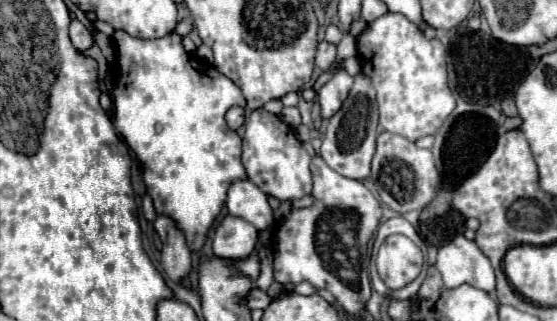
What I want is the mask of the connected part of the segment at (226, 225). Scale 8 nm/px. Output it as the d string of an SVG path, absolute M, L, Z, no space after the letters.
M225 215L225 219L215 227L213 253L217 257L245 259L251 255L257 235L257 229L249 221L235 215Z

